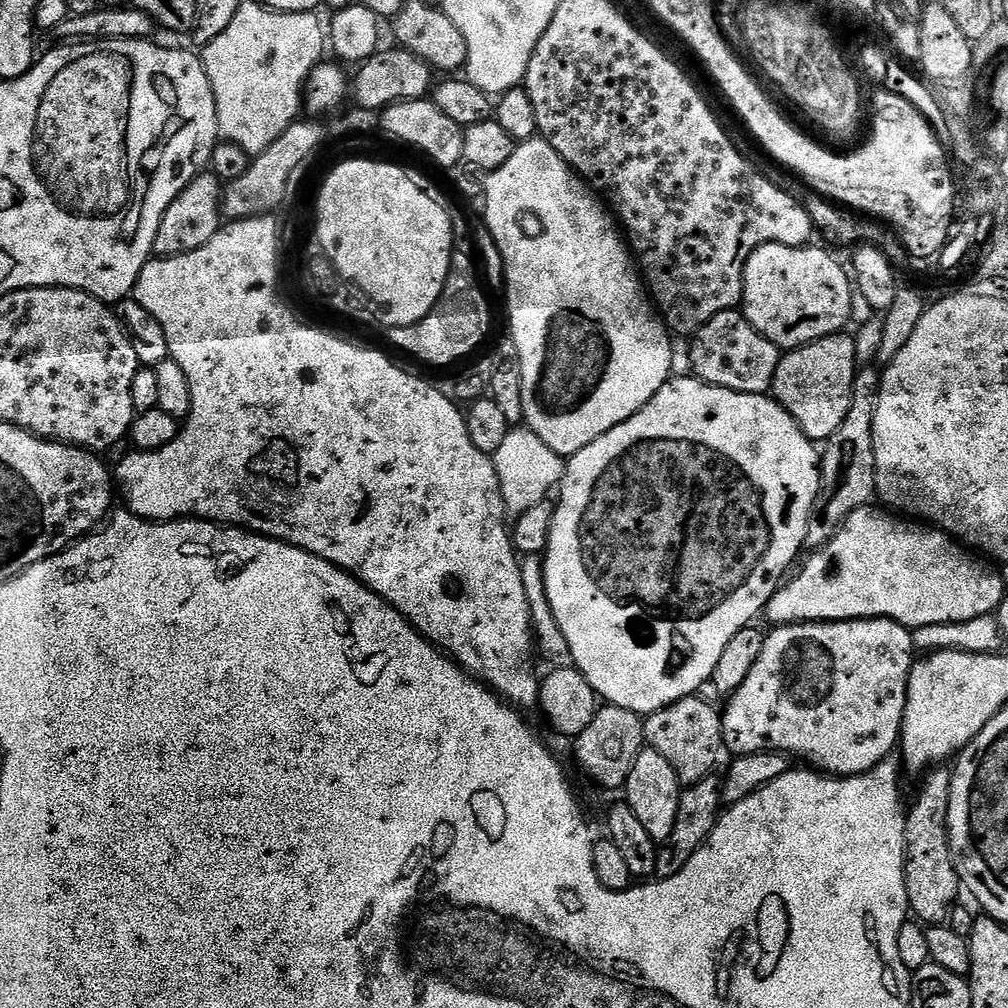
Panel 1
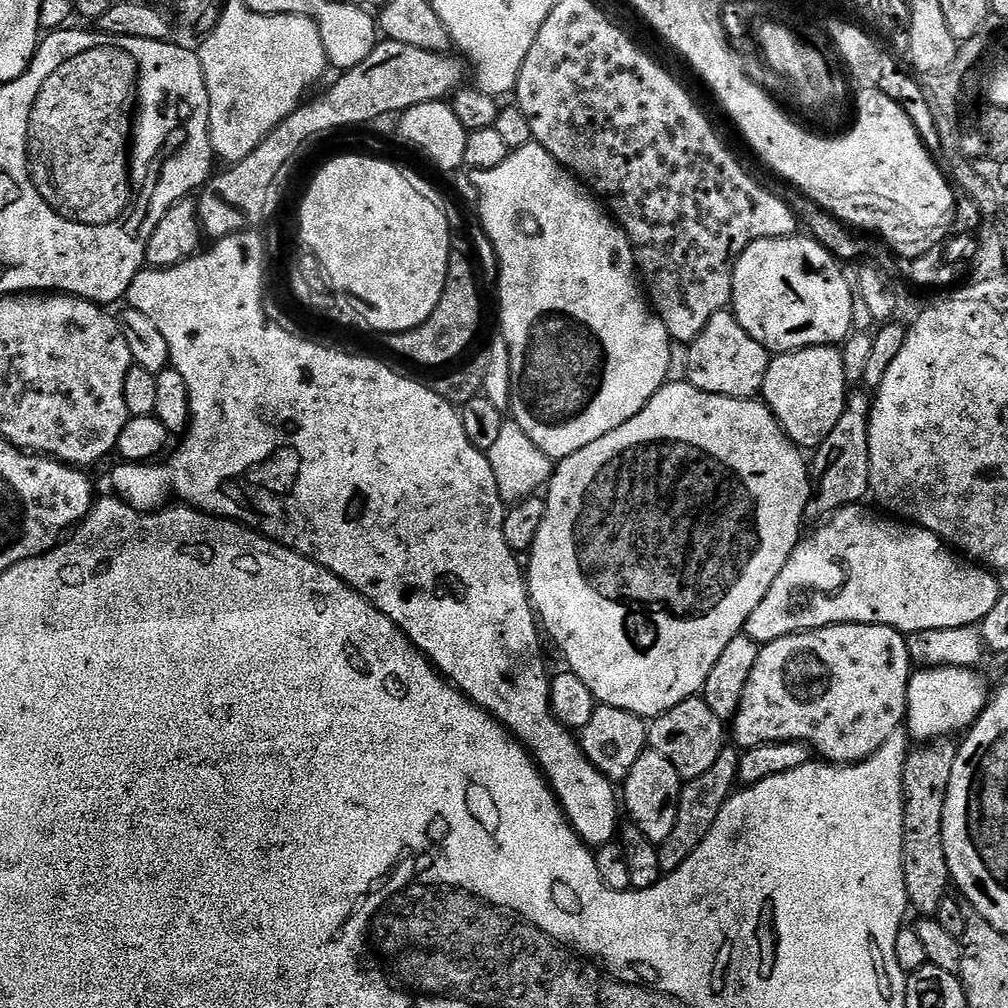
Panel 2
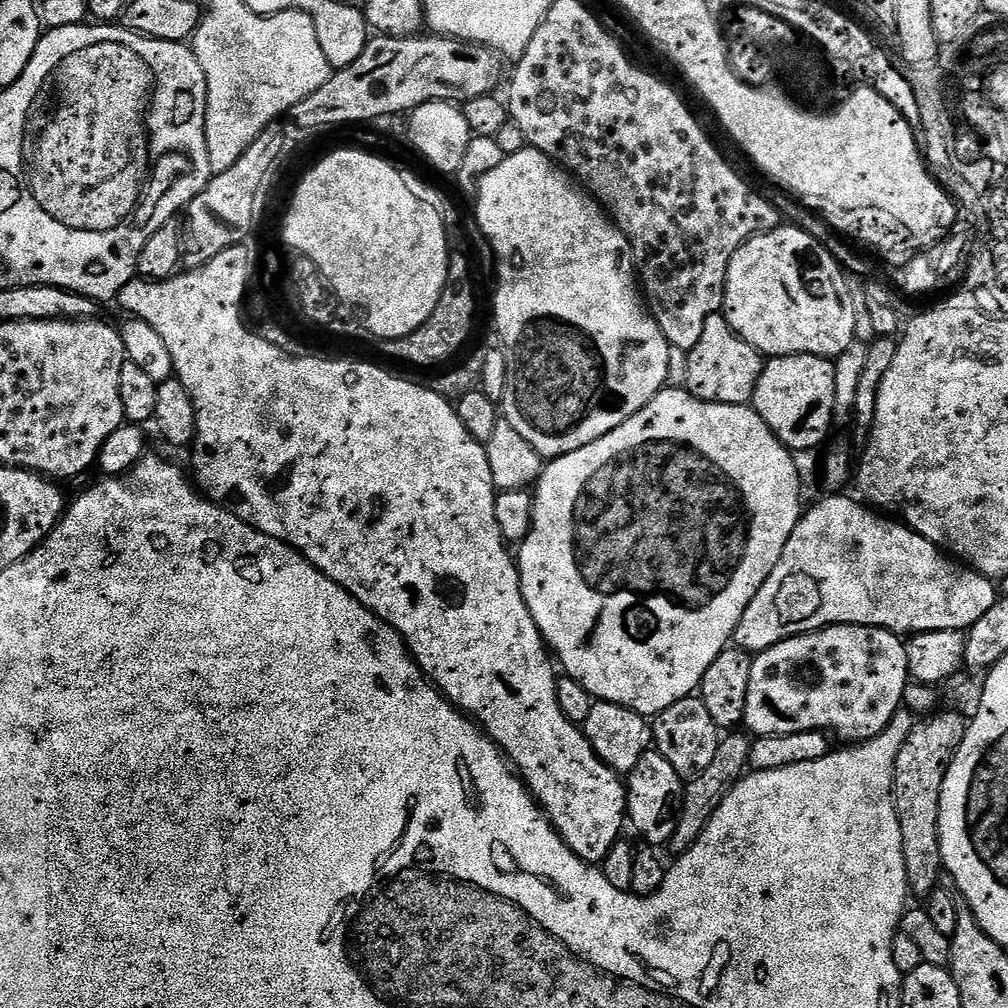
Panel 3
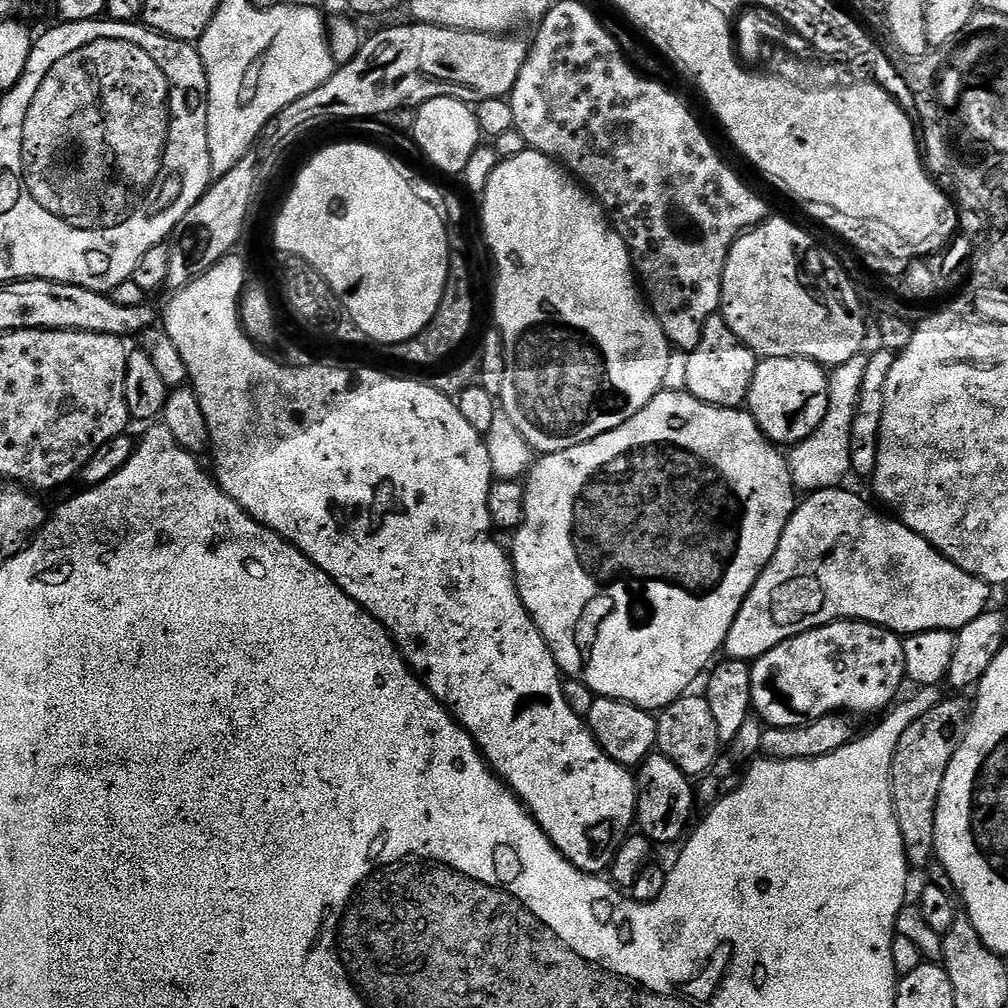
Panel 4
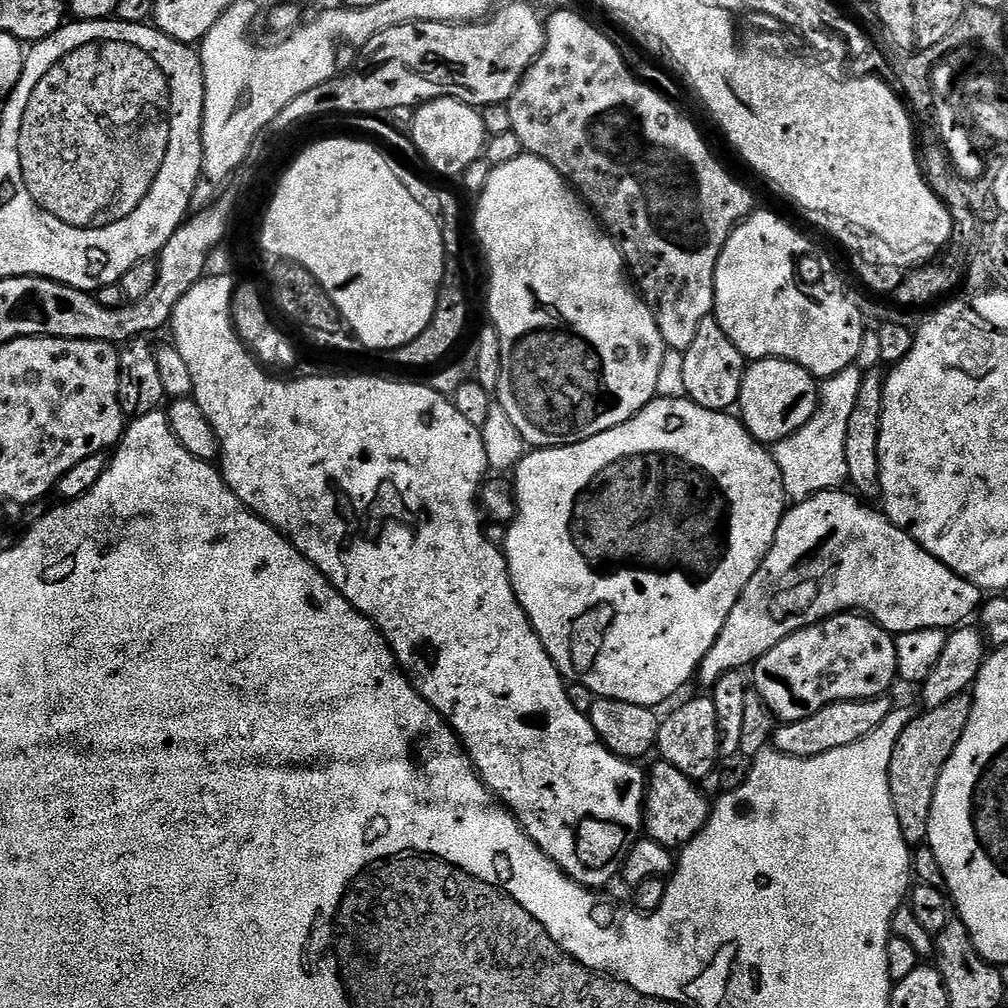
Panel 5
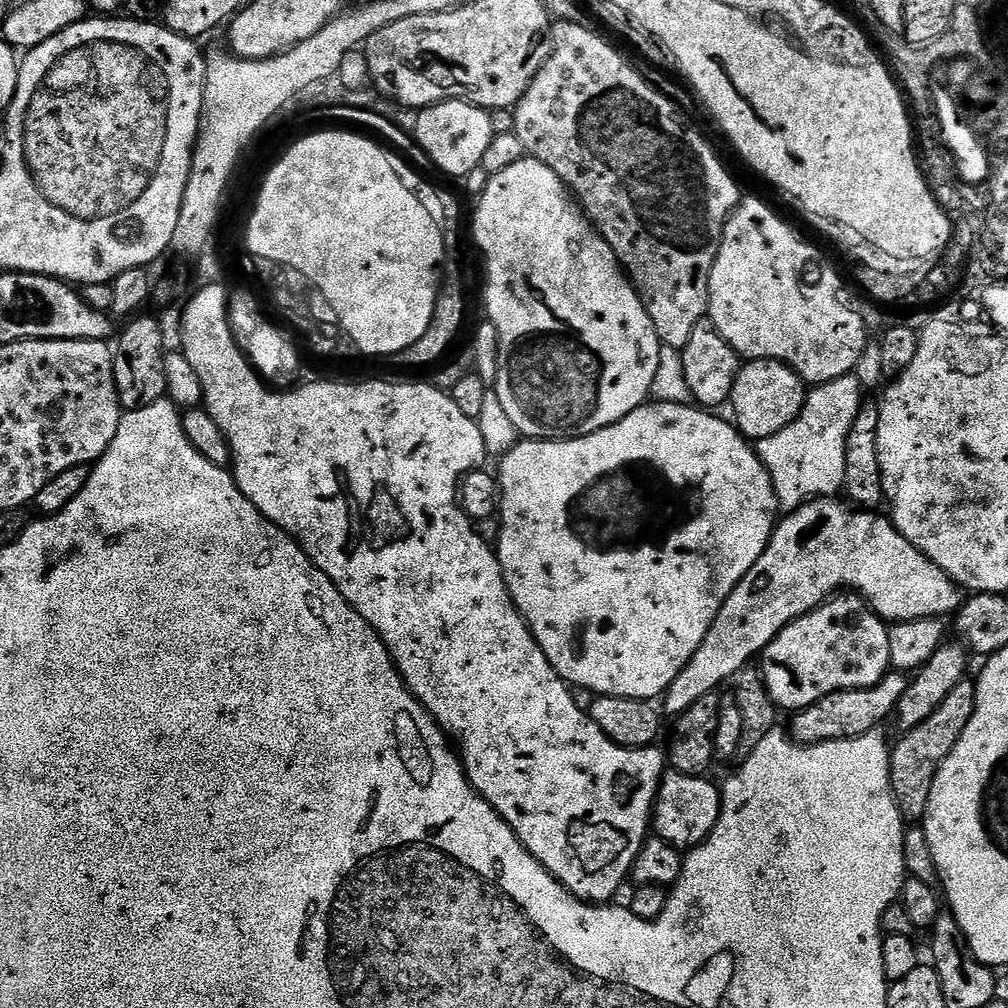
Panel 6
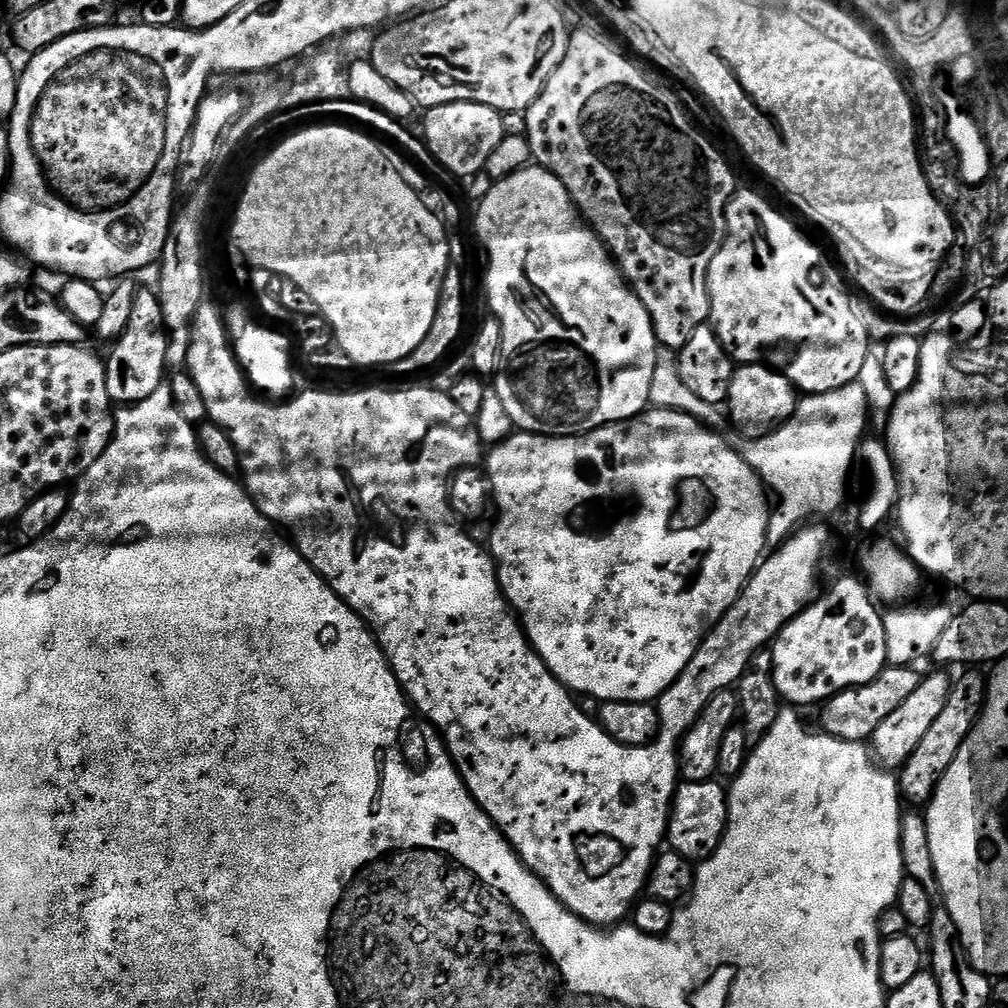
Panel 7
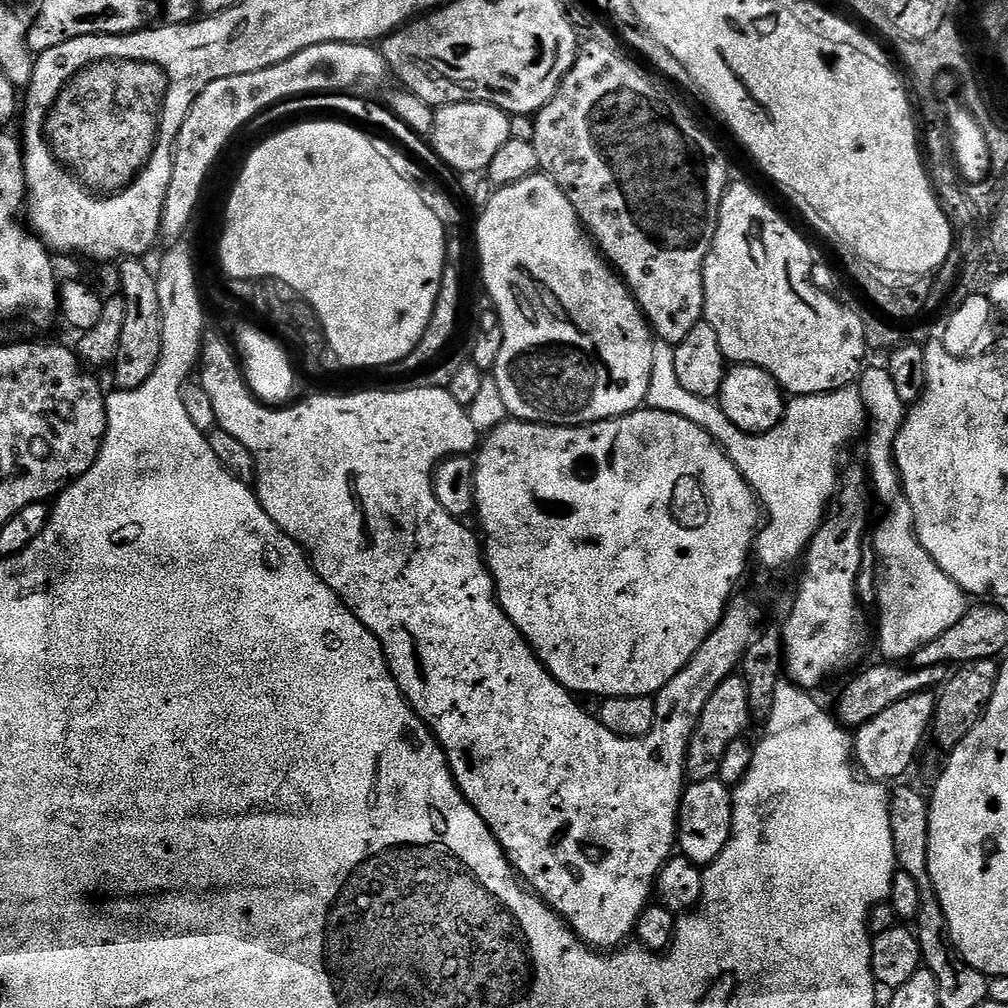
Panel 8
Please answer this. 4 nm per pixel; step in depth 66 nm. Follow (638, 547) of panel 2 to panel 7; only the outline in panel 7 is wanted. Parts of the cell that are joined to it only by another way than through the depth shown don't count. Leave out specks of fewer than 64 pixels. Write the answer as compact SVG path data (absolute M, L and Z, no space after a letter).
M665 408L645 410L635 420L631 421L627 427L624 424L607 424L604 428L588 432L585 436L537 436L535 432L517 431L509 436L508 439L502 441L501 444L495 445L489 452L492 453L489 456L487 453L486 471L488 473L488 481L492 484L494 516L496 512L496 525L492 528L490 555L496 562L496 577L500 580L500 587L504 589L504 599L508 601L512 611L516 613L520 626L524 629L525 636L532 643L532 648L540 655L544 665L557 676L561 684L573 693L593 696L595 700L601 702L605 700L617 700L618 702L642 702L646 704L659 701L660 695L679 678L682 670L686 670L690 658L694 658L698 646L703 642L705 636L708 635L712 625L720 621L726 614L726 610L730 610L732 603L740 597L740 591L747 586L749 578L756 571L762 557L765 555L764 548L767 549L769 547L768 518L770 515L770 496L763 482L760 481L760 475L744 461L743 455L737 449L735 452L716 433L716 430L713 430L709 425L701 424L700 421L695 420L690 414L682 414L681 412L666 410Z

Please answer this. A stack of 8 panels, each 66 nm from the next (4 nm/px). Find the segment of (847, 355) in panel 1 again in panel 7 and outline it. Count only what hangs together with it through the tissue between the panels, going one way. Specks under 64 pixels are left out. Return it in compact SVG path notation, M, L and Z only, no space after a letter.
M746 364L737 367L730 382L726 412L728 408L741 437L756 440L783 426L796 412L797 403L798 390L781 372L767 364Z

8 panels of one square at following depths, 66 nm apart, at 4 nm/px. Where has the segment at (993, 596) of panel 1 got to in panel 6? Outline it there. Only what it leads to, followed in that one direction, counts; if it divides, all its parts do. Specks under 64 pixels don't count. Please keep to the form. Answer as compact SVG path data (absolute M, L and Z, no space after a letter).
M821 498L811 500L810 503L802 505L802 507L789 511L788 516L777 523L776 529L772 531L770 542L766 546L766 550L762 554L762 558L758 558L758 562L754 562L751 570L742 578L742 582L738 582L738 586L730 594L730 598L726 598L726 602L722 606L722 610L718 614L718 618L710 626L710 630L706 634L706 638L702 642L702 646L698 646L698 650L690 658L690 662L686 662L686 666L678 674L678 678L668 687L666 693L666 701L668 700L668 712L672 718L678 718L686 710L690 710L690 706L694 706L696 702L702 698L713 695L717 691L719 684L726 685L733 679L737 672L747 669L752 659L759 657L763 653L764 647L778 635L781 630L788 624L794 623L798 618L802 618L806 613L819 608L821 604L833 599L837 594L843 593L845 590L851 590L860 599L865 600L872 607L873 612L877 612L885 622L903 622L905 620L935 620L937 618L951 617L960 611L962 603L961 589L945 574L941 568L934 566L934 562L930 562L930 558L926 558L926 554L922 554L922 550L918 550L911 544L899 530L892 525L891 519L887 515L876 516L872 510L857 510L855 507L849 506L847 503L839 504L841 501L836 498Z

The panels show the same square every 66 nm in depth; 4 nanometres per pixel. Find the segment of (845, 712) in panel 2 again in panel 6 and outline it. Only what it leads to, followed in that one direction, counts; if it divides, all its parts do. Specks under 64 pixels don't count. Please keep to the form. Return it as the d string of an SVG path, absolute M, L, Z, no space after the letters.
M840 594L786 625L764 647L763 680L777 709L788 714L814 706L826 694L875 688L892 668L889 625L855 594Z

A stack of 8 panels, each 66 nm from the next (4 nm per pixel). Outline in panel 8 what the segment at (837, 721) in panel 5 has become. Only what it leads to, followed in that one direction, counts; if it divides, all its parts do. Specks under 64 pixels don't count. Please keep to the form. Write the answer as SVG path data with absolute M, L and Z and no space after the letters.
M879 662L880 664L876 664L873 668L868 668L865 670L861 676L856 677L844 690L844 693L840 696L840 716L838 712L838 720L843 727L849 730L855 730L857 728L862 727L866 722L870 722L870 718L878 718L878 714L882 714L882 710L887 710L889 706L894 706L894 702L902 702L902 698L910 698L914 694L918 694L919 692L932 692L933 690L939 689L943 686L947 680L952 676L953 669L948 666L930 666L929 668L916 669L914 667L901 666L896 662Z

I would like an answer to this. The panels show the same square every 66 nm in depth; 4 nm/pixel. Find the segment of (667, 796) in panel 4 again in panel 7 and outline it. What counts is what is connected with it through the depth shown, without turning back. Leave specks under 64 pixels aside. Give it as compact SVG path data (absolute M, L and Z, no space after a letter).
M715 779L681 783L672 800L672 815L668 817L667 847L693 862L705 860L710 854L714 854L728 828L728 793L725 785L716 783Z

